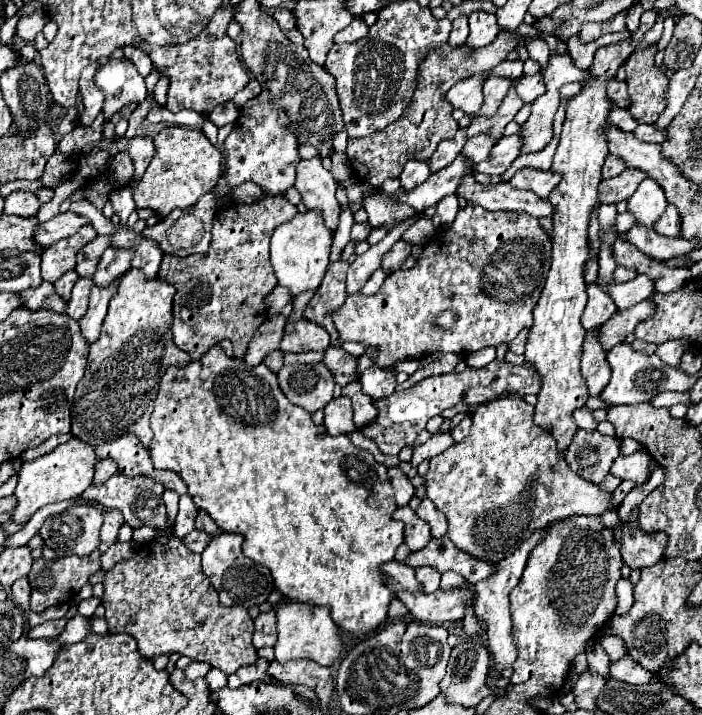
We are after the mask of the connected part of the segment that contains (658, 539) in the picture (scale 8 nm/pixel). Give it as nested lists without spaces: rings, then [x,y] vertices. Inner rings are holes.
[[[627,517],[627,521],[619,519],[617,527],[613,527],[611,533],[621,553],[621,559],[629,569],[653,567],[653,563],[663,557],[667,543],[667,535],[663,531],[649,535],[641,531],[639,521],[633,523],[631,517]]]

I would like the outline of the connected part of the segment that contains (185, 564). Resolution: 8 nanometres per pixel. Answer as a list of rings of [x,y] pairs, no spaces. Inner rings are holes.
[[[171,537],[165,545],[157,545],[155,541],[143,543],[137,549],[133,559],[117,563],[111,571],[105,573],[103,579],[105,595],[101,599],[105,607],[105,621],[109,625],[109,633],[129,633],[135,637],[139,653],[147,659],[157,655],[179,653],[193,661],[205,661],[223,673],[231,675],[239,667],[251,665],[257,661],[257,651],[251,645],[253,619],[249,617],[245,607],[225,607],[217,599],[217,591],[209,583],[207,575],[201,571],[201,555],[189,551],[181,539]]]

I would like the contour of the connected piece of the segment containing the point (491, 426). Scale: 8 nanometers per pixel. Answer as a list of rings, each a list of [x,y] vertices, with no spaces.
[[[515,395],[479,405],[473,411],[471,433],[461,443],[451,445],[447,451],[431,459],[425,481],[427,497],[449,519],[449,539],[469,555],[491,563],[511,555],[535,529],[541,529],[547,523],[559,521],[567,515],[601,515],[615,509],[609,505],[611,493],[599,491],[595,483],[581,479],[569,469],[553,433],[537,427],[533,423],[533,407]]]

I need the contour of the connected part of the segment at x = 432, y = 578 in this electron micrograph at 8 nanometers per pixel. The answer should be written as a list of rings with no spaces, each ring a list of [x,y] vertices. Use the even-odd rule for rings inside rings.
[[[419,567],[419,569],[415,569],[415,573],[417,573],[417,579],[421,579],[425,591],[435,591],[439,587],[441,573],[433,571],[433,567]]]

